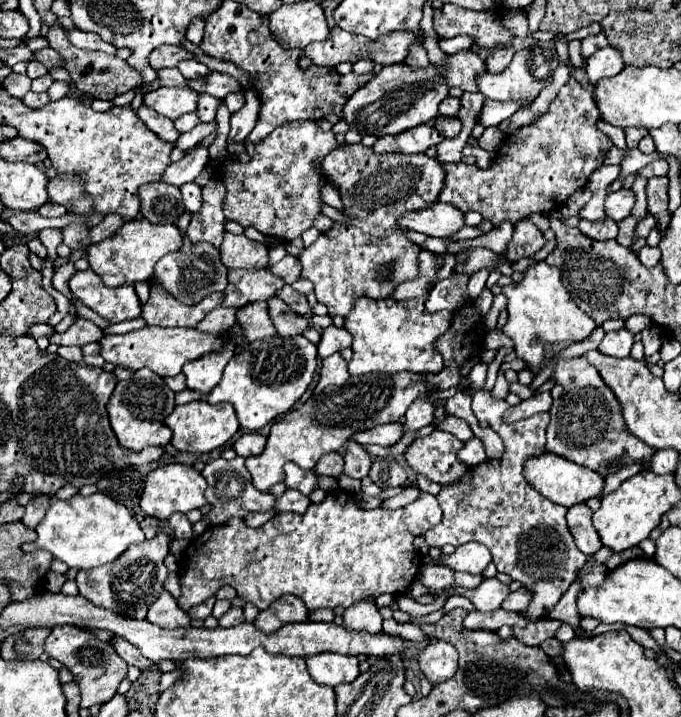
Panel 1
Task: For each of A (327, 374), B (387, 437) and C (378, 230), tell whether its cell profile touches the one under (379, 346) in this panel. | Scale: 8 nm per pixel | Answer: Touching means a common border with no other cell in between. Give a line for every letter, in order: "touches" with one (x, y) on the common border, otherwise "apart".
A: touches (347, 370)
B: apart
C: touches (369, 298)

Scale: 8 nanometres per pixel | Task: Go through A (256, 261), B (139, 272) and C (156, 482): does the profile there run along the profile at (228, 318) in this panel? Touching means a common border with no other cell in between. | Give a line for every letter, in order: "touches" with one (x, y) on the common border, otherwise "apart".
A: apart
B: apart
C: apart

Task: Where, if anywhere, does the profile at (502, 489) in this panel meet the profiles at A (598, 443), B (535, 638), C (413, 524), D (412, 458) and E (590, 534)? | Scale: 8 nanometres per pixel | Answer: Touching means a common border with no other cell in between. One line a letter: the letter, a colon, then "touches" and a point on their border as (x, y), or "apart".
A: touches (545, 431)
B: touches (537, 621)
C: touches (441, 517)
D: touches (456, 480)
E: touches (573, 535)

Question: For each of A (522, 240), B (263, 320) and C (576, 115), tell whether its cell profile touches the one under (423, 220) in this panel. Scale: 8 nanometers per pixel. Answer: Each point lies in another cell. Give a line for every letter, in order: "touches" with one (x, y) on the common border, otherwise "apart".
A: apart
B: apart
C: touches (453, 205)

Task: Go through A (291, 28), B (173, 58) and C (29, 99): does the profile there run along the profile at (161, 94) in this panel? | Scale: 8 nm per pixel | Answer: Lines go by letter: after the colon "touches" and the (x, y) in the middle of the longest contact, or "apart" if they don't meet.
A: apart
B: apart
C: apart

